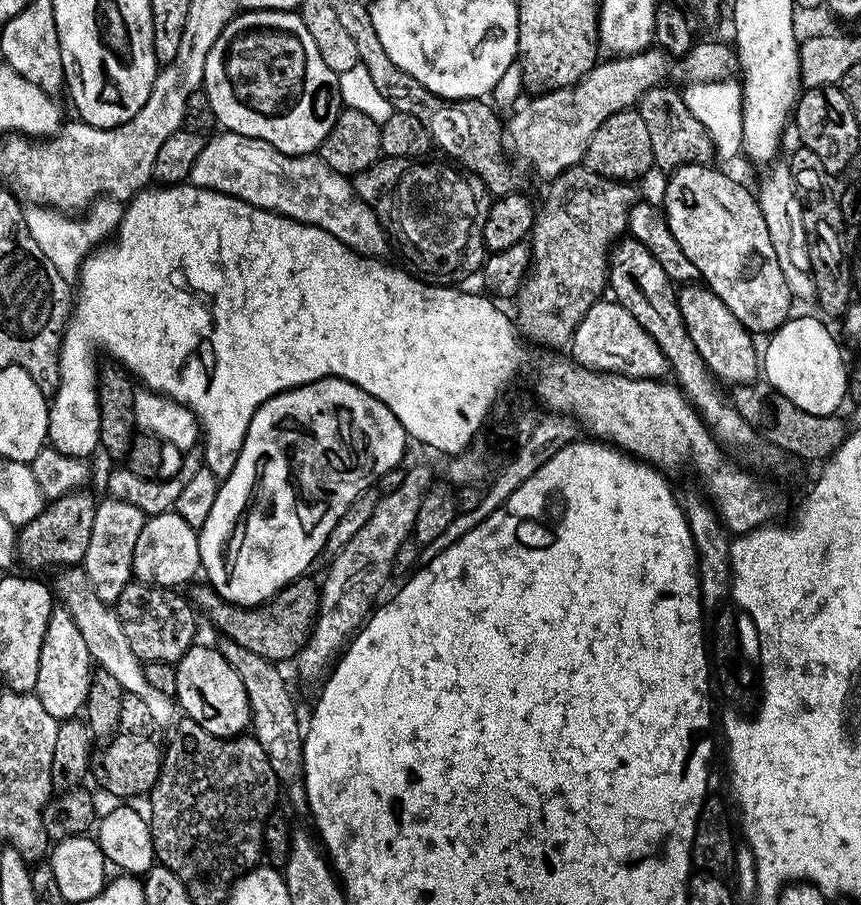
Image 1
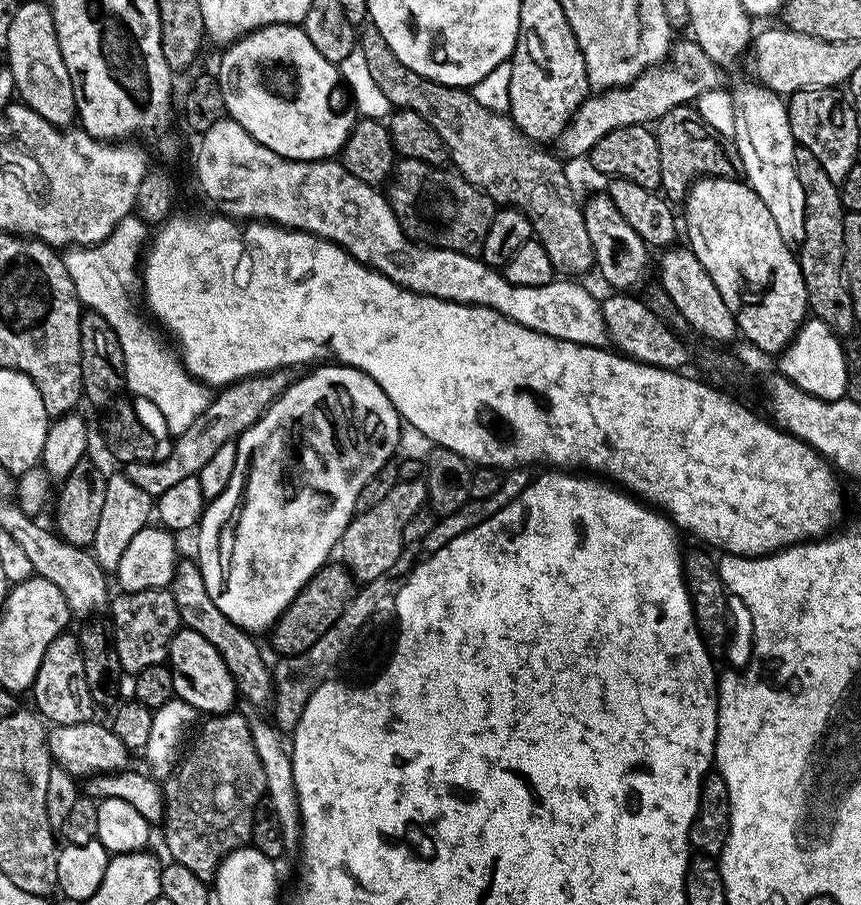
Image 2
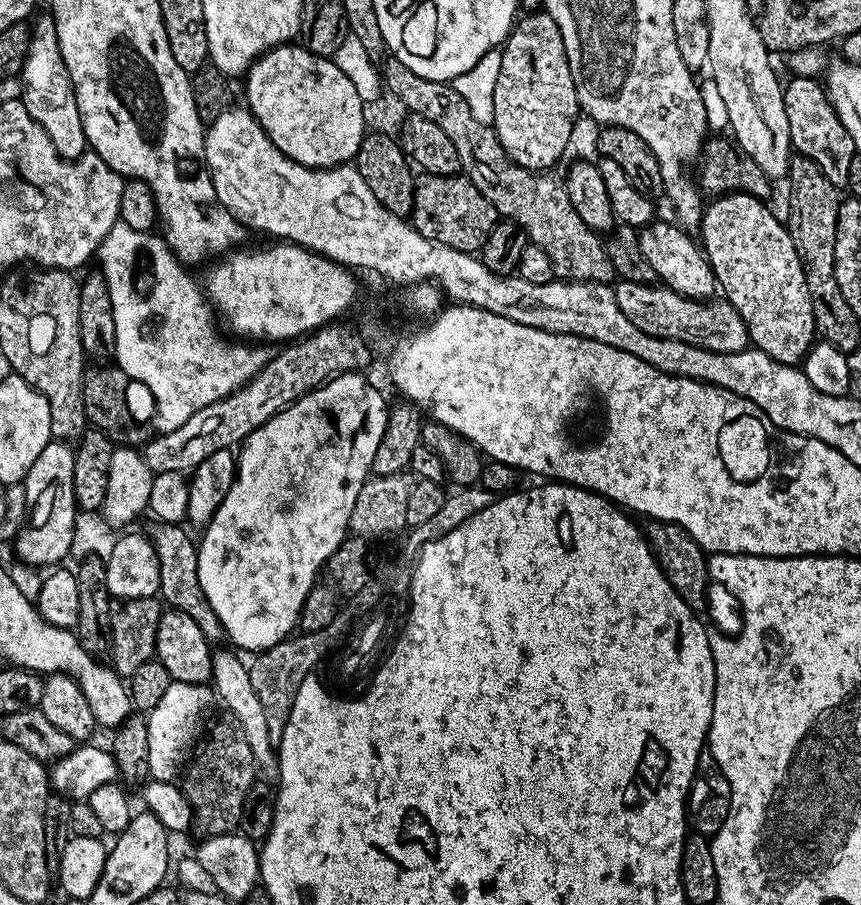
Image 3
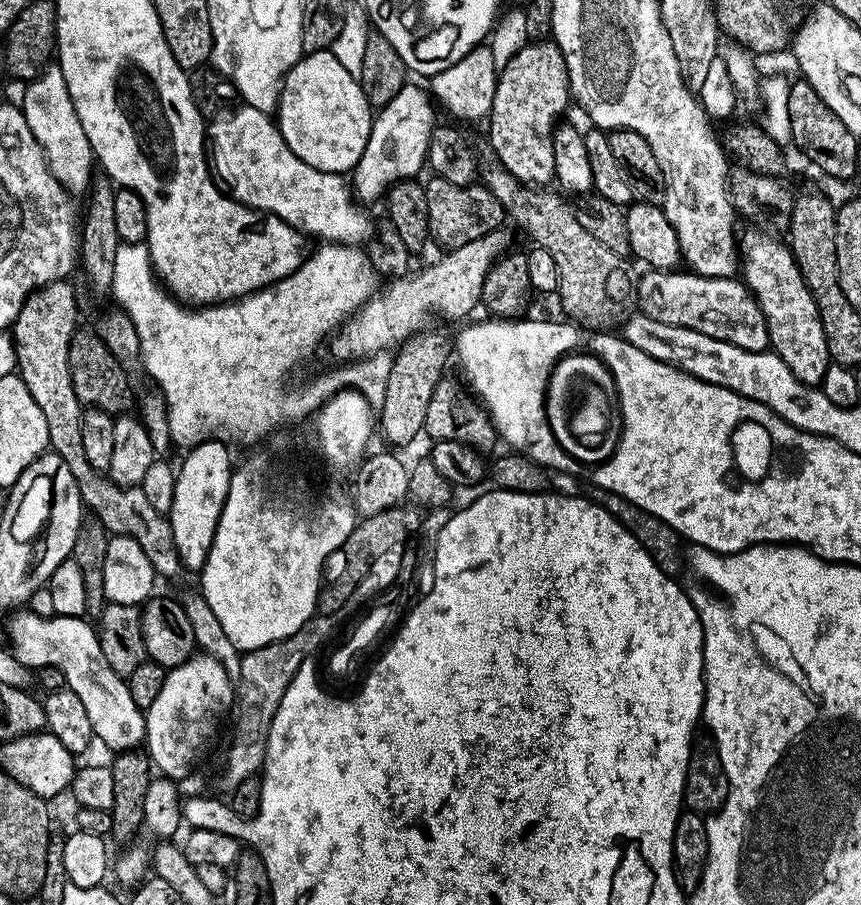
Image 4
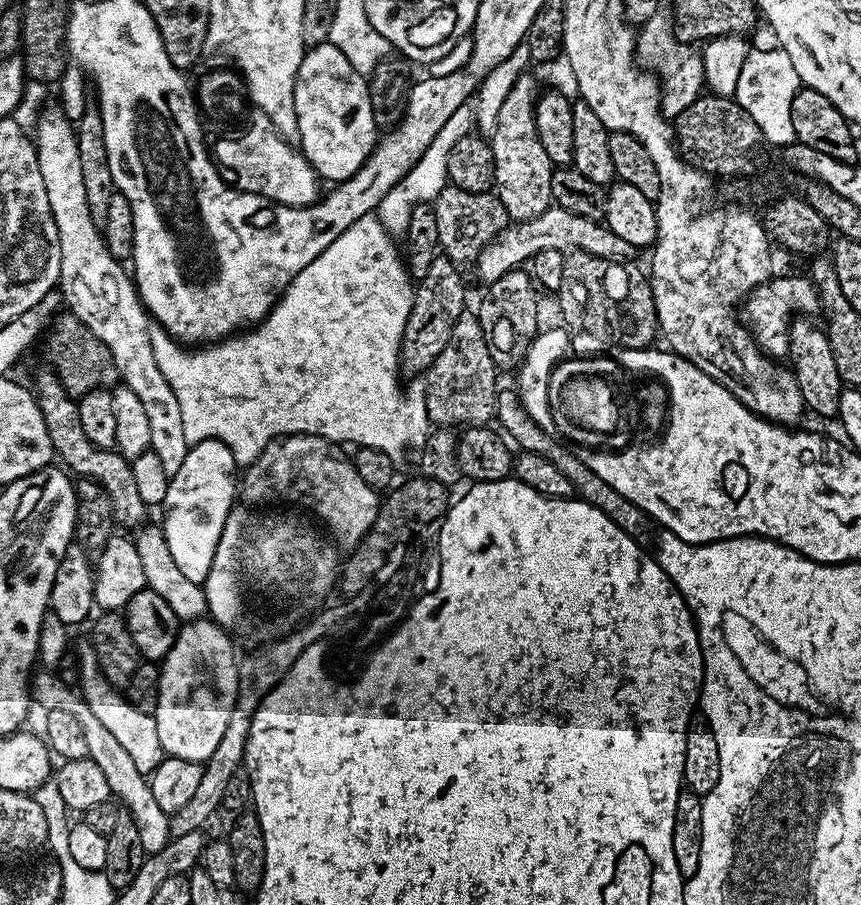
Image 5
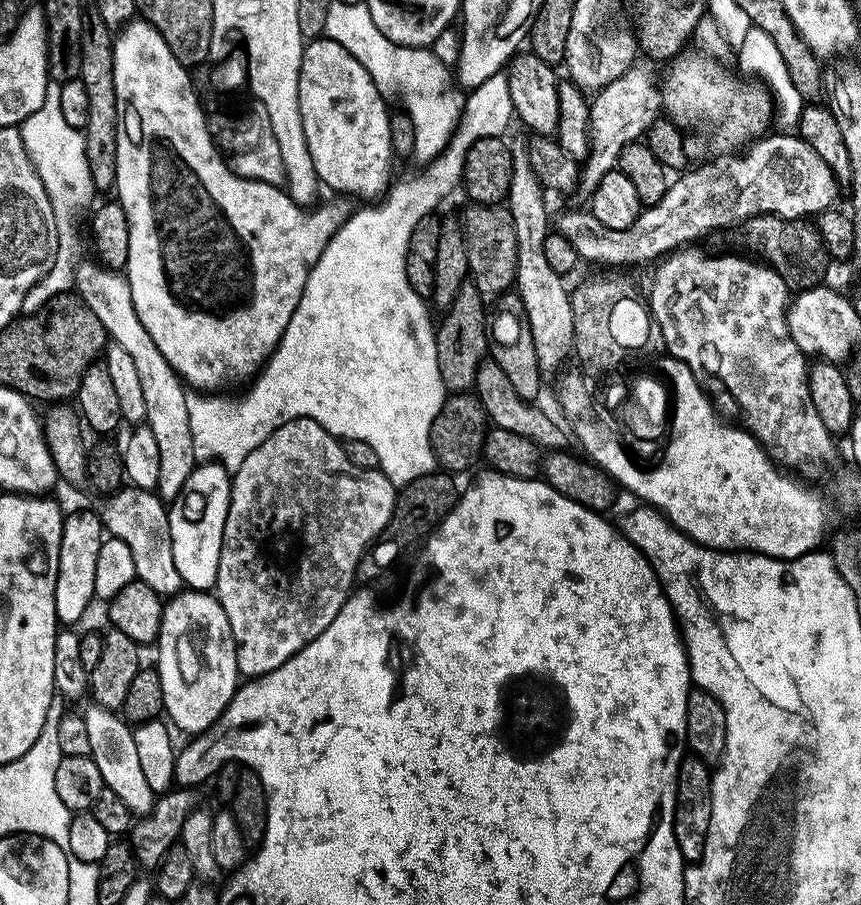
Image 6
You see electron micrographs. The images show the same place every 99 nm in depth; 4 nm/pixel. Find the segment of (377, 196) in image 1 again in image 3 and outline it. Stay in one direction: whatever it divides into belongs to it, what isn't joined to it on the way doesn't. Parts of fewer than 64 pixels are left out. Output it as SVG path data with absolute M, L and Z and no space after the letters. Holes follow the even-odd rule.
M424 174L416 181L410 223L413 228L418 230L418 234L422 234L422 238L442 242L459 252L476 254L484 247L486 238L490 238L490 230L494 230L494 226L498 223L498 213L495 206L480 193L478 186L474 186L468 181L467 176L463 174L455 176L430 176Z

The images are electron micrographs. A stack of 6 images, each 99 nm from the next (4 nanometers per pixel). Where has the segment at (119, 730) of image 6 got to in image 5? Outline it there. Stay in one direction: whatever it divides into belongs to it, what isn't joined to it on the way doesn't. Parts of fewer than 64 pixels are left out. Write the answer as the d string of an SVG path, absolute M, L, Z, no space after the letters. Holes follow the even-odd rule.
M40 670L31 677L30 695L37 705L41 704L41 709L45 713L50 710L70 710L70 714L74 714L74 718L78 718L78 722L82 725L82 732L86 734L88 759L98 762L102 774L106 774L106 782L110 782L112 796L123 805L127 815L132 817L134 826L138 826L138 835L142 841L144 853L151 854L166 847L173 838L169 813L164 812L162 806L158 806L157 800L154 799L154 790L149 777L134 766L129 751L102 726L101 722L98 722L98 718L94 716L81 693L75 687L62 682L62 678L55 671Z

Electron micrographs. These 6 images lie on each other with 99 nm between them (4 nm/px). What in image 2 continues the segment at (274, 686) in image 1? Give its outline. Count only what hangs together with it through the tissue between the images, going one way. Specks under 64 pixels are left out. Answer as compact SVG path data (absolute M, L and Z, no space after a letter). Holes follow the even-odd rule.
M181 559L177 563L170 587L174 602L178 606L181 625L202 634L202 638L206 638L206 642L210 642L210 646L214 646L214 650L222 654L222 662L226 662L226 670L230 670L234 678L237 693L243 699L245 696L256 708L262 707L263 704L264 707L271 705L274 699L272 668L264 661L264 656L256 645L257 637L230 622L230 618L226 618L226 614L222 614L222 610L214 606L214 598L210 598L209 592L206 591L206 582L202 582L202 570L195 559Z

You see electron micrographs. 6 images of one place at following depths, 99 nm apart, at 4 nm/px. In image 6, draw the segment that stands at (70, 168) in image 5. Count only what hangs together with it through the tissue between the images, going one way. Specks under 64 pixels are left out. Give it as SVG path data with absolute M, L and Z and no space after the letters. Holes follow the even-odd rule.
M92 258L81 259L75 269L74 291L76 295L84 300L86 306L90 306L90 310L94 310L98 322L102 322L111 341L122 346L122 350L126 350L126 354L130 354L134 367L138 369L138 379L146 401L146 427L154 434L159 449L159 475L155 491L165 502L176 500L182 486L186 486L186 478L190 478L190 474L198 463L194 454L194 438L190 438L190 414L186 410L186 385L180 375L172 369L170 362L166 362L166 358L162 358L162 350L158 350L158 346L154 346L154 338L150 338L150 334L146 334L146 326L142 326L142 318L138 318L138 310L134 310L127 279L119 271L106 268Z

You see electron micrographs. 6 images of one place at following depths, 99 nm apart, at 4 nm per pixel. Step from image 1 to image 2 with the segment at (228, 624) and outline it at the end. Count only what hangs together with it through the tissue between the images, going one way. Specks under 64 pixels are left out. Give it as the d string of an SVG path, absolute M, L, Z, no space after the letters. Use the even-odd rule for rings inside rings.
M329 562L319 568L308 579L306 586L302 586L294 602L290 602L288 609L277 618L276 623L270 629L272 644L280 651L279 655L281 657L297 656L310 650L310 646L314 646L314 642L318 642L318 638L322 638L322 634L326 634L326 630L330 630L330 626L338 622L340 611L347 606L353 595L352 573L344 567L343 563Z

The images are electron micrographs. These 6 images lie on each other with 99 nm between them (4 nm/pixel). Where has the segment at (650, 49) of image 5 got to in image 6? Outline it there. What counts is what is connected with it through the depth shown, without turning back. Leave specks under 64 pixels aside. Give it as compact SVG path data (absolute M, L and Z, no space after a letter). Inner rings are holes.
M634 66L622 74L610 86L595 93L590 103L590 150L582 162L582 188L590 194L606 178L606 174L617 171L622 150L628 144L637 143L647 133L654 121L662 116L662 92L658 80L648 68Z

